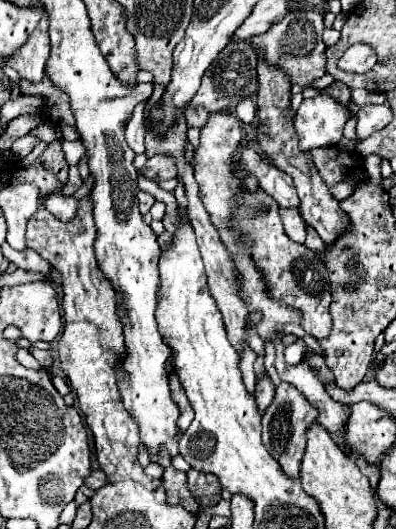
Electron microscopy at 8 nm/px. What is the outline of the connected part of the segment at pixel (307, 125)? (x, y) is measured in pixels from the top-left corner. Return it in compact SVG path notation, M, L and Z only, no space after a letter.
M330 94L306 98L294 118L294 128L300 134L300 146L304 150L312 150L338 144L342 140L344 124L350 116L350 108Z

